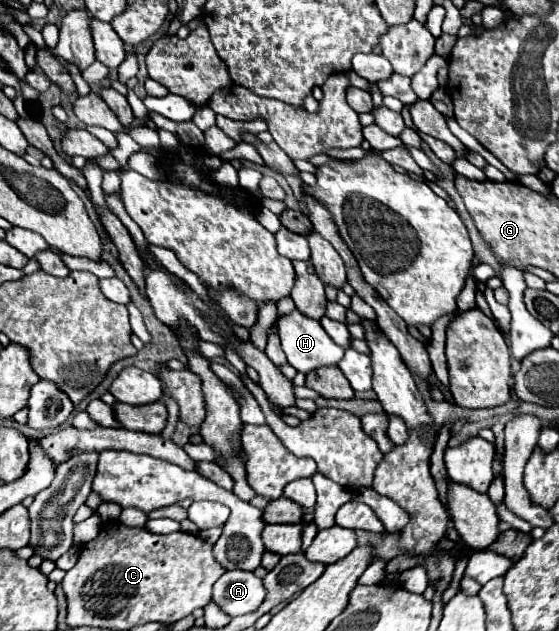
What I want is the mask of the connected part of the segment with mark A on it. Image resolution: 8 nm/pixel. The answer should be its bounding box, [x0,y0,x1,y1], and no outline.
[213,569,265,615]

